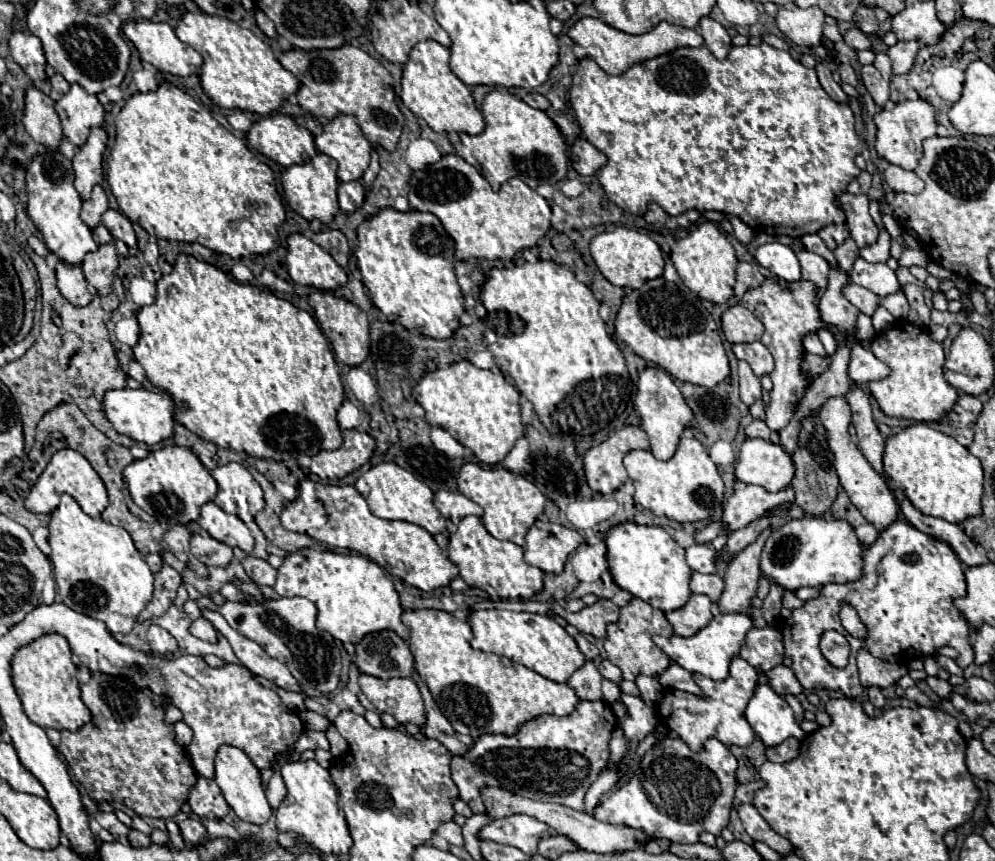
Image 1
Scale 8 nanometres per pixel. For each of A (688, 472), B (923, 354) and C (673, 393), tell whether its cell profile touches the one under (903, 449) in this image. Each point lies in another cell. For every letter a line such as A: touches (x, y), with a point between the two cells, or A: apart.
A: apart
B: touches (919, 421)
C: apart

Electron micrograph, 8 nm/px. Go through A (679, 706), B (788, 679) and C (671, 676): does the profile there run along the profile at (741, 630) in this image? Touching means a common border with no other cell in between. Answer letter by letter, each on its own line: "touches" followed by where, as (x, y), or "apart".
A: touches (717, 679)
B: apart
C: touches (682, 667)

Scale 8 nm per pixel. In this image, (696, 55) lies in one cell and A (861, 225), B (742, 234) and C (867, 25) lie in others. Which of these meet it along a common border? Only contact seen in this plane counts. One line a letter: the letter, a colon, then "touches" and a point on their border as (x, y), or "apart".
A: touches (844, 214)
B: touches (742, 221)
C: apart

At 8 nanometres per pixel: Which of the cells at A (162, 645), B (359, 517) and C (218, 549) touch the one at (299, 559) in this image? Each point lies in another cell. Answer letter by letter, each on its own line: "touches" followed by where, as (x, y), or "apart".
A: apart
B: touches (360, 555)
C: apart

